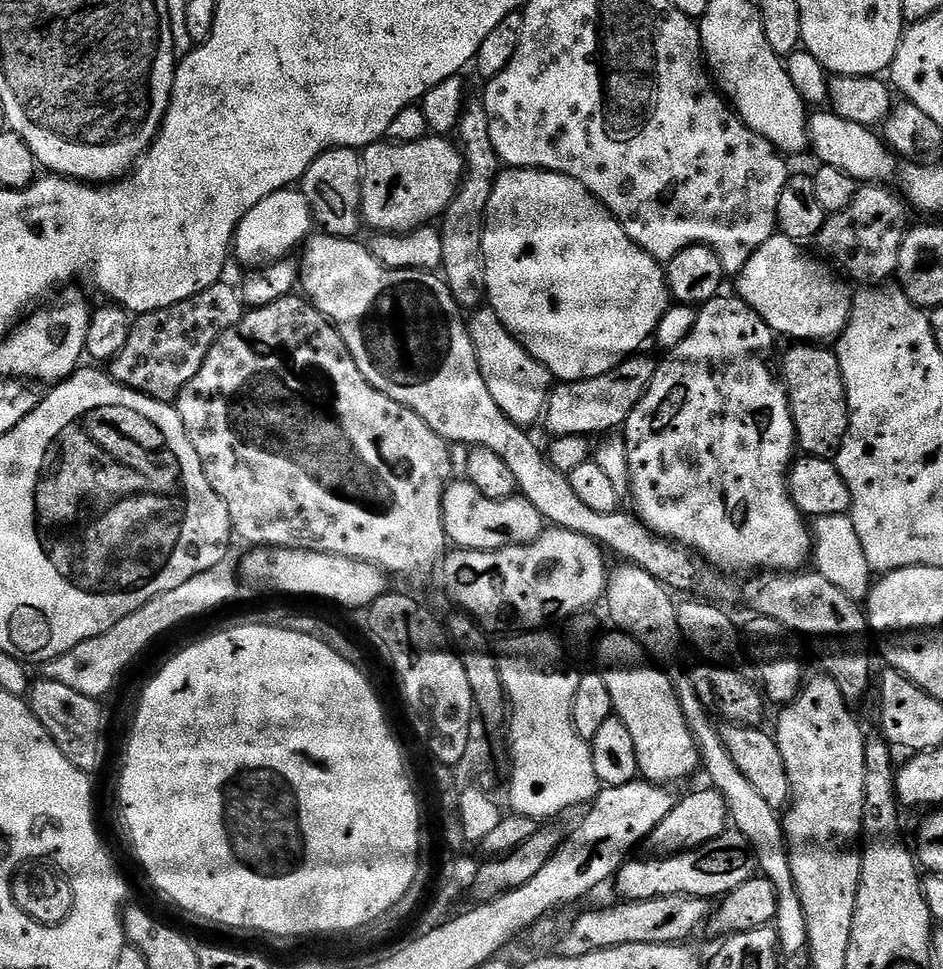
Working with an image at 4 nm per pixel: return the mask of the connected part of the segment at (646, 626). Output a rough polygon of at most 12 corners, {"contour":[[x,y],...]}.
{"contour":[[636,564],[608,573],[608,616],[653,657],[682,640],[677,601]]}

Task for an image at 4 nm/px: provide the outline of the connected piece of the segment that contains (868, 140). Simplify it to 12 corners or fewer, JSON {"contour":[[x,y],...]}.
{"contour":[[811,113],[811,151],[857,182],[888,182],[897,157],[873,129]]}

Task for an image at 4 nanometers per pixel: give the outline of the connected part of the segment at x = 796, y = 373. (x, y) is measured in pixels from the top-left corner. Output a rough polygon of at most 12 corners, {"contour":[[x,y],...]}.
{"contour":[[828,346],[782,352],[799,451],[838,454],[848,429],[840,363]]}

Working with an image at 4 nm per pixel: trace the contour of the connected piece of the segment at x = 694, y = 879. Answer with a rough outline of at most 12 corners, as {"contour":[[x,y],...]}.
{"contour":[[729,830],[692,852],[629,859],[625,901],[723,898],[757,875],[756,851]]}

